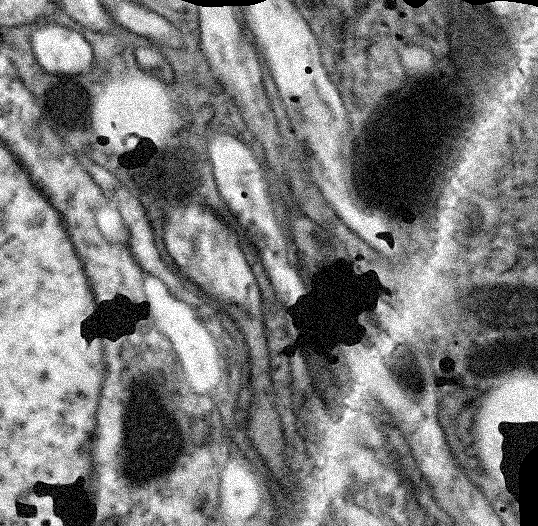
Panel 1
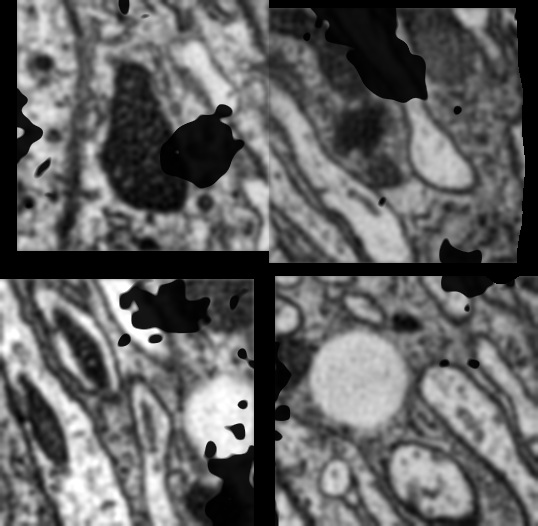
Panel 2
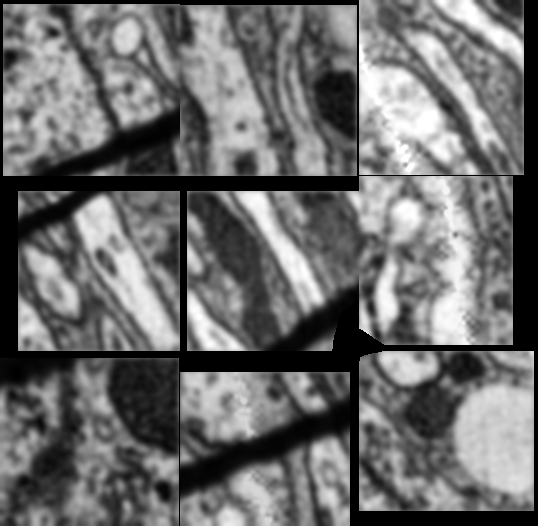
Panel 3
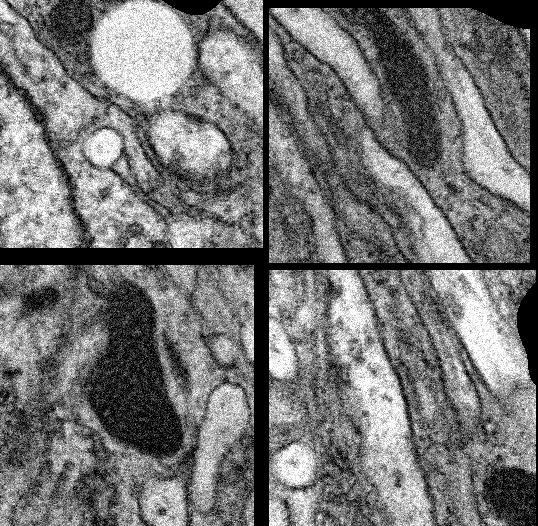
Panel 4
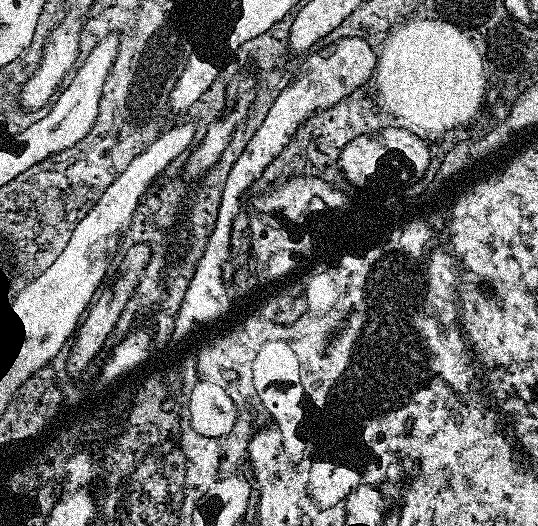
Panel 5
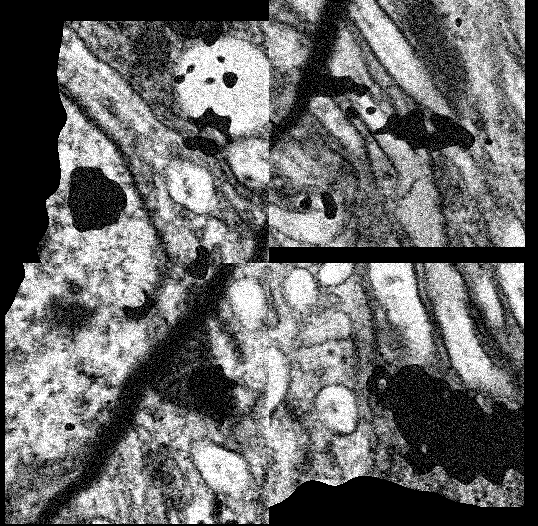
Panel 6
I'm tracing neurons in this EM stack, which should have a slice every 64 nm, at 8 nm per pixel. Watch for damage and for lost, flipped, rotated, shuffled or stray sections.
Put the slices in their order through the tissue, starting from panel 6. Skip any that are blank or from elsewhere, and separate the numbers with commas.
6, 5, 4, 3, 2, 1

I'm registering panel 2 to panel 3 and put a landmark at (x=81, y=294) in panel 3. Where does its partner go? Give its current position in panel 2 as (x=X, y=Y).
(x=112, y=356)

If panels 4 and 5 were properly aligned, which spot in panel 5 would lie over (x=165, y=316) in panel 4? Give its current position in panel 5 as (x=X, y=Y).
(x=352, y=287)

